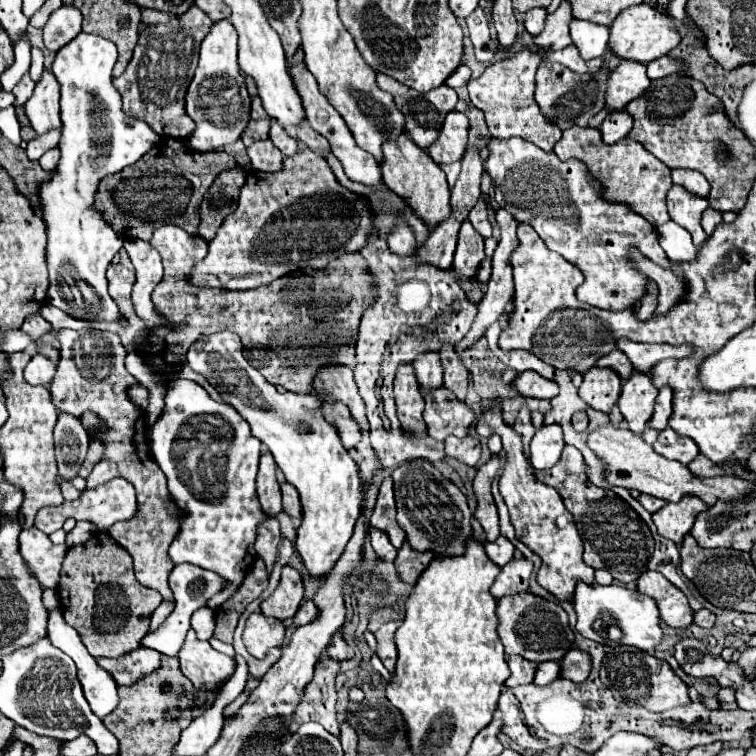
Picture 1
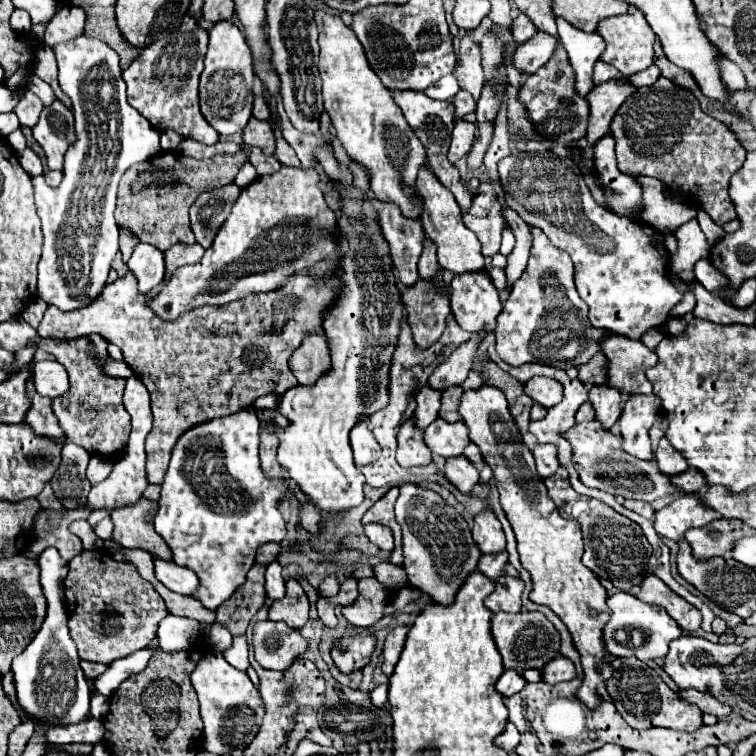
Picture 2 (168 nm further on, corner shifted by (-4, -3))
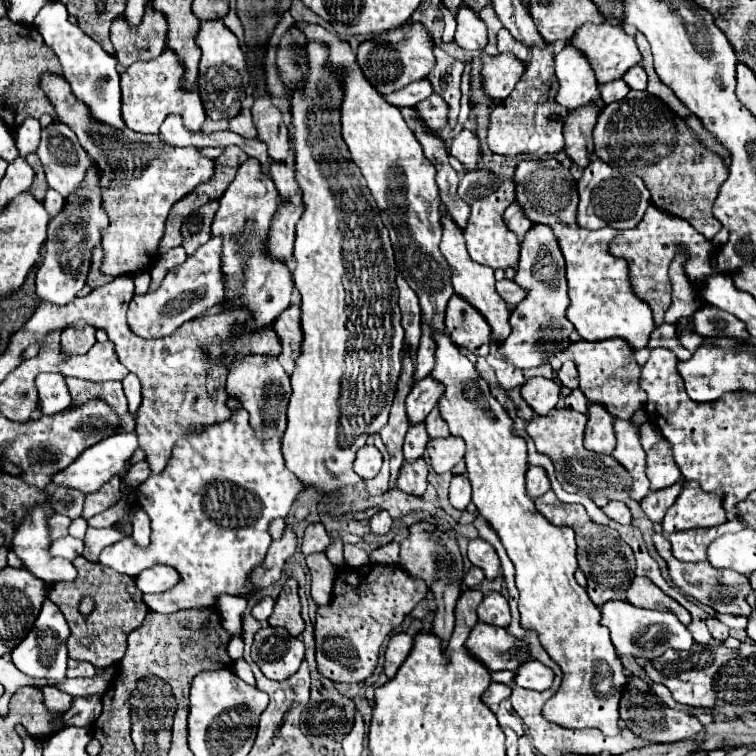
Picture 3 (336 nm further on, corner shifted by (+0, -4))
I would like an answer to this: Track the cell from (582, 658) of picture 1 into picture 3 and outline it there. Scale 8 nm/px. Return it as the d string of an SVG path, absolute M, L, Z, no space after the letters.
M529 660L525 662L519 670L517 670L517 678L515 678L515 684L523 686L523 688L529 688L529 690L549 690L551 684L555 680L555 672L545 666L543 662L539 660Z

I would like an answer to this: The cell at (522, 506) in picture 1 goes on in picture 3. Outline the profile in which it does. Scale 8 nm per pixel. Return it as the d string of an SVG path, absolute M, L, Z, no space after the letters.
M433 334L437 342L435 352L435 368L431 376L445 384L445 394L439 400L439 410L449 424L453 436L461 436L467 444L467 478L473 486L473 502L483 518L495 528L499 534L507 556L515 564L515 582L519 588L519 612L523 628L535 628L541 636L541 644L547 654L561 666L563 682L557 694L545 702L543 716L549 722L567 728L599 728L607 736L615 736L619 732L619 694L623 688L623 664L609 640L609 630L601 626L601 608L595 606L583 586L575 580L577 570L577 544L575 532L569 526L551 524L537 508L535 502L525 492L525 472L527 472L527 446L521 436L513 434L513 420L507 410L495 400L489 384L477 374L475 366L457 350L449 334Z

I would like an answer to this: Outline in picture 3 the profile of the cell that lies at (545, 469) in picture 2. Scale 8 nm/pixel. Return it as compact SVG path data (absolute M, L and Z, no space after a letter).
M529 466L529 470L527 470L527 494L531 494L531 498L535 500L541 494L545 494L549 488L551 488L551 482L549 482L543 466Z

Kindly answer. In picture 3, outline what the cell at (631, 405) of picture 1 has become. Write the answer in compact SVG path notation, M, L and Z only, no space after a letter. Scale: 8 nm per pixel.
M633 418L615 420L617 446L613 450L613 458L631 472L633 476L631 496L635 500L641 500L649 492L649 478L645 474L647 462L645 462L645 450L641 448L641 440L639 440L639 426L631 422Z

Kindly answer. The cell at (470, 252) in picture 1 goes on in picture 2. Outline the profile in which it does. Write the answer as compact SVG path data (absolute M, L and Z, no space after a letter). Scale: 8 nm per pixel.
M463 273L451 281L451 313L469 333L495 331L501 301L487 273Z

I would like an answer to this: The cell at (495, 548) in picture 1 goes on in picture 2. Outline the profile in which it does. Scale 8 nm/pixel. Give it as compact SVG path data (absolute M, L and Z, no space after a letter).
M503 551L503 553L497 553L497 555L483 555L483 557L479 559L477 569L479 569L479 573L483 573L485 577L495 579L495 577L501 573L501 569L503 569L505 563L507 563L507 553L505 553L505 551Z

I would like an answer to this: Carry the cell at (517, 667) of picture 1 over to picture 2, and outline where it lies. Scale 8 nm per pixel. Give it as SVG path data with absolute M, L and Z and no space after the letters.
M507 669L507 671L499 677L499 681L495 683L495 689L497 689L503 697L509 697L509 695L519 693L519 691L525 687L525 683L527 683L527 681L525 681L517 671Z

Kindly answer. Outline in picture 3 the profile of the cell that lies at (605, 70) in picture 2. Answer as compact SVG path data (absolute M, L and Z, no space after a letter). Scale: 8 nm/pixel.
M615 80L615 82L599 84L599 92L601 92L601 100L605 104L609 104L609 102L615 102L619 98L625 98L629 92L629 86L623 80Z

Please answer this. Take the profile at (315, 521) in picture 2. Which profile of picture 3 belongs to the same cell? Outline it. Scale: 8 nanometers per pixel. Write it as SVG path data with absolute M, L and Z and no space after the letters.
M313 522L305 528L305 538L301 544L303 554L315 554L315 552L325 552L329 546L329 534L321 522Z

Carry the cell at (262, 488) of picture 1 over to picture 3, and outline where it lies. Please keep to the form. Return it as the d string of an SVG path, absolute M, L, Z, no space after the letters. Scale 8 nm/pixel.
M247 358L247 362L239 362L235 370L227 376L227 390L231 396L239 398L243 402L243 408L249 412L249 424L257 438L269 440L273 436L281 436L285 432L285 410L291 396L291 384L285 370L279 366L279 362L267 362L263 358Z

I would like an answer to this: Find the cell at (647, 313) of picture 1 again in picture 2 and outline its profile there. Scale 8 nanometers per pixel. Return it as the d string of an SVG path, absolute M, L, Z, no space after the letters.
M650 329L649 331L647 331L647 333L645 333L645 335L643 335L641 341L646 347L654 350L662 339L663 335L658 329Z

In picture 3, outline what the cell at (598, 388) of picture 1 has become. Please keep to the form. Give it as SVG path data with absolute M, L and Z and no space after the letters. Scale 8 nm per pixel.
M589 404L589 422L585 428L585 446L587 450L611 454L615 448L613 416L607 414L603 404Z

